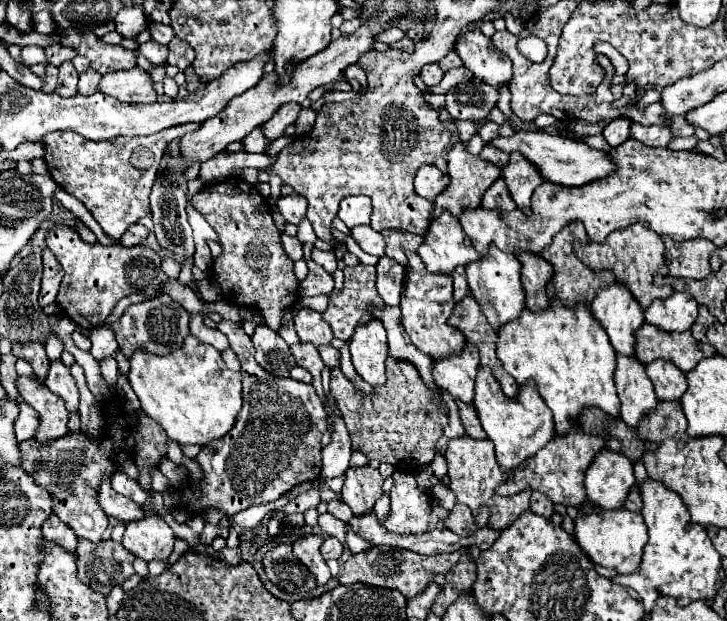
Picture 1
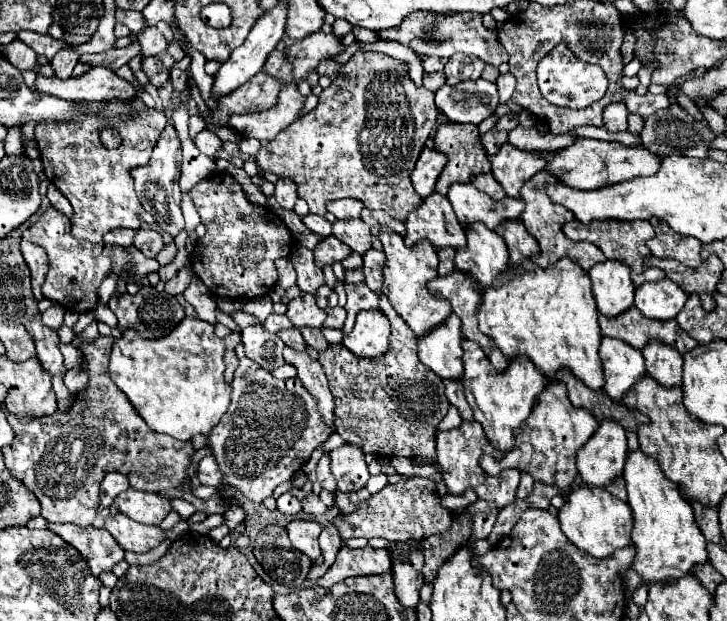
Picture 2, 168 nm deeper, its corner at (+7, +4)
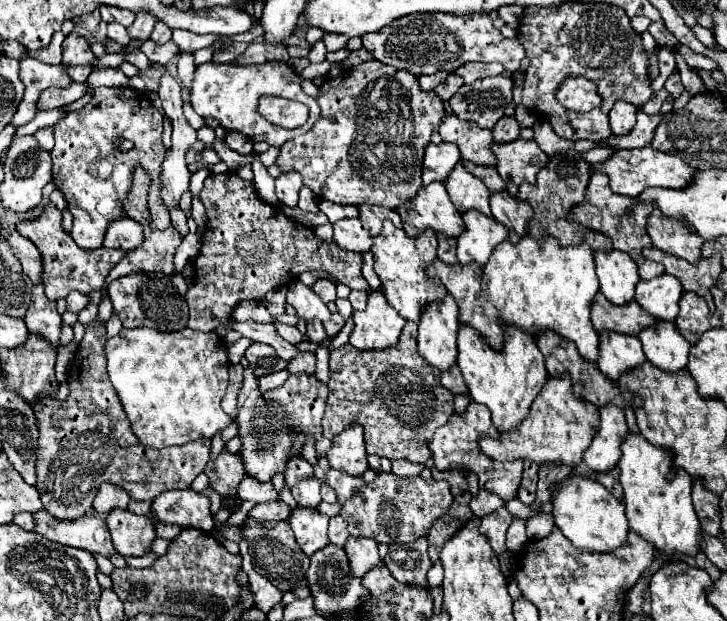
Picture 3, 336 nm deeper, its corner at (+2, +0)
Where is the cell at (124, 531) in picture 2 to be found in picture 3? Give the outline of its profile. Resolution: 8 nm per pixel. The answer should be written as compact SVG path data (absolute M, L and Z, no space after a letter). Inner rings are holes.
M112 509L106 517L106 525L114 543L114 549L122 557L146 555L156 539L152 521L144 515L130 513L128 509Z

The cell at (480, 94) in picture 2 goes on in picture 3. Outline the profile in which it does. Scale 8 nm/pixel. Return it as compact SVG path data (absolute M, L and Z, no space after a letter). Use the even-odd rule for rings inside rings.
M486 77L472 85L462 85L450 99L452 111L466 121L492 129L504 117L504 107L512 101L514 81L510 77Z

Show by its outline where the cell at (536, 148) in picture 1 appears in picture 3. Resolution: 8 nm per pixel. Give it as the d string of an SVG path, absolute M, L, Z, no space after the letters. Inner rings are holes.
M650 145L640 147L640 149L628 149L628 151L618 151L614 153L608 161L592 165L592 173L602 171L610 175L610 187L614 193L628 195L628 197L638 197L644 189L648 187L662 187L662 189L682 189L690 185L694 177L694 169L686 165L678 157L670 157L670 153L658 153Z

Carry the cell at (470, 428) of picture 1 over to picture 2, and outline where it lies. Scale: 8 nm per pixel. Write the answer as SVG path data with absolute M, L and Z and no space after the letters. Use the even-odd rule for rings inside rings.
M379 293L381 297L381 311L387 315L391 321L391 339L389 339L389 351L383 357L377 359L361 359L349 353L341 343L329 345L329 349L319 353L319 363L323 365L323 371L329 379L329 389L335 399L335 417L337 417L337 433L345 439L345 443L361 447L361 451L371 453L381 459L391 459L391 457L431 457L435 453L435 429L439 421L447 415L449 403L455 405L463 417L463 421L473 421L473 413L469 409L469 403L465 401L463 395L463 385L461 381L443 381L437 377L429 367L425 367L419 357L417 357L417 337L409 331L405 321L393 311L389 305L387 297Z

